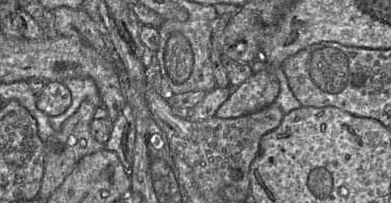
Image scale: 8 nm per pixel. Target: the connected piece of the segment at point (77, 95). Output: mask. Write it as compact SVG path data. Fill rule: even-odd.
M74 78L64 81L63 84L70 91L72 101L63 114L57 117L49 117L54 132L58 131L64 122L77 111L83 101L91 102L96 108L102 106L98 87L92 79Z

